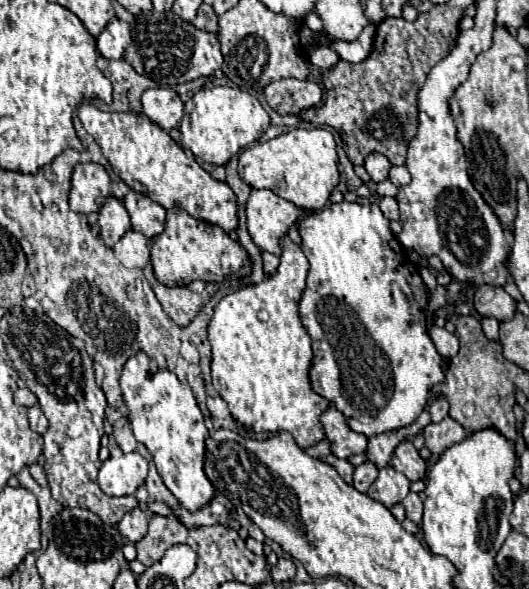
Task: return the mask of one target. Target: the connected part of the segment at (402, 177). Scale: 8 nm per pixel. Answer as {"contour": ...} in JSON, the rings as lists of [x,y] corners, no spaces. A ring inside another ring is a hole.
{"contour":[[[402,165],[402,167],[392,167],[390,169],[390,181],[396,185],[396,187],[404,187],[410,183],[410,173],[408,169]]]}

